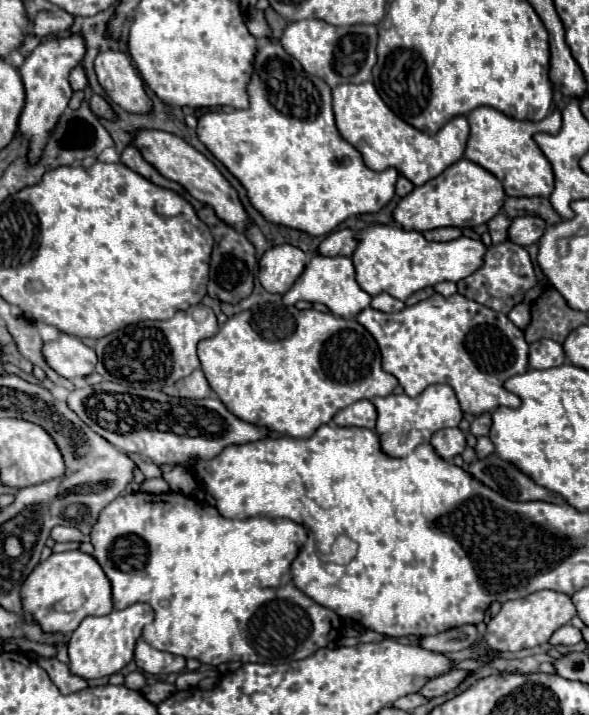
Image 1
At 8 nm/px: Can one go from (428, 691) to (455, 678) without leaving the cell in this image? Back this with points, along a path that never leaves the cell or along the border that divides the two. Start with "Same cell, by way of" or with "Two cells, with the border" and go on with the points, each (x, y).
Same cell, by way of (442, 685)

